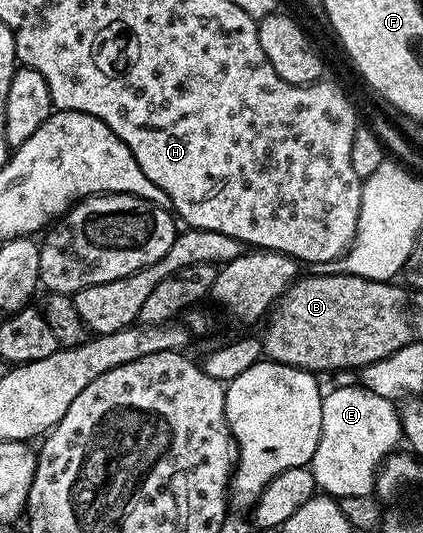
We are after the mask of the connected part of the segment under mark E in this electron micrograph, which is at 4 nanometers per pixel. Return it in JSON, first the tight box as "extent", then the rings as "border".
{"extent":[310,385,402,497],"border":[[[340,385],[323,394],[322,431],[310,468],[321,494],[335,497],[369,495],[376,487],[376,473],[391,453],[402,445],[400,410],[393,398],[355,385]]]}

